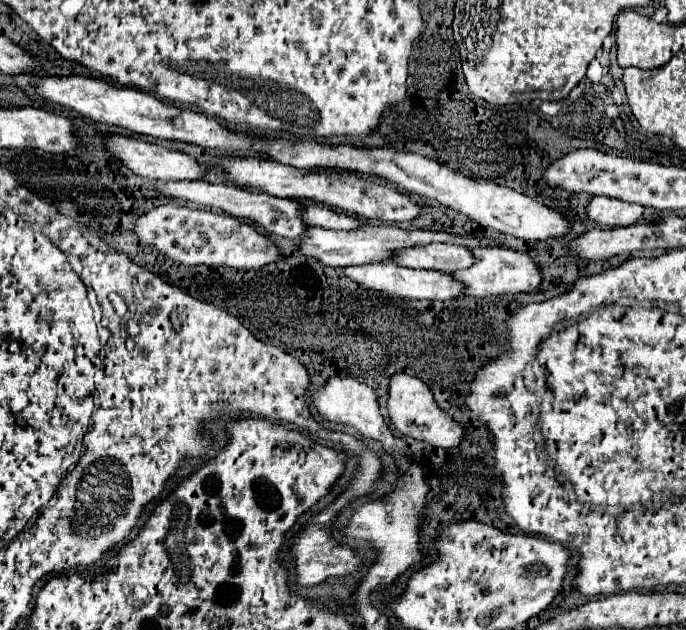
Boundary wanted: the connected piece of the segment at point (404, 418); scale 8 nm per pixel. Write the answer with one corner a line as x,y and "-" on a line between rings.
394,373
390,377
390,385
388,385
386,407
388,407
388,415
390,415
390,421
392,421
394,429
400,431
402,435
408,435
408,437
416,439
416,441
424,441
428,445
448,449
448,447
458,445
462,435
464,435
462,425
456,423
444,411
440,411
440,407
436,405
430,389
418,377
410,377
406,373

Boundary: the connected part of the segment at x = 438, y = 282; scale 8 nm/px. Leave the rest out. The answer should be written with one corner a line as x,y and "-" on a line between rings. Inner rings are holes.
374,263
374,265
350,265
344,267
342,273
346,277
350,277
352,281
356,281
358,285
372,289
372,291
382,291
388,295
396,295
396,297
406,297
406,299
454,299
460,297
462,285
458,285
450,275
442,273
442,271
426,271
426,269
408,269
408,267
400,267
394,263

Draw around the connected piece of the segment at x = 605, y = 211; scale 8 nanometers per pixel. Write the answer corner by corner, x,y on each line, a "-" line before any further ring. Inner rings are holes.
592,197
586,215
602,227
626,227
636,223
644,213
642,205
630,205
610,197

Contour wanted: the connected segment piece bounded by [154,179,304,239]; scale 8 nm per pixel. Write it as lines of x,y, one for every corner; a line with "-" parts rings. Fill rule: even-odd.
194,179
194,181
154,181
154,187
166,195
166,197
174,197
174,199
182,199
188,203
194,203
198,207
208,207
212,211
222,211
226,215
234,215
234,217
242,217
242,219
250,219
258,225
262,225
268,233
286,237
286,239
300,239
304,233
304,223
298,215
298,207
300,203
294,199
280,199
274,195
266,195
266,193
250,193
244,191
240,187
234,185
224,185
224,183
210,183
206,179

